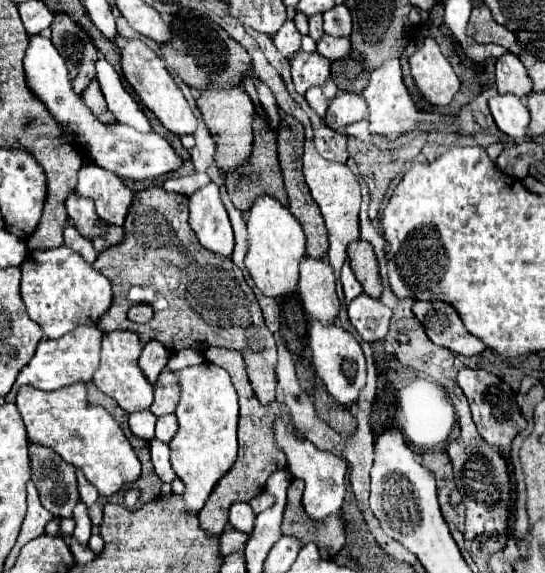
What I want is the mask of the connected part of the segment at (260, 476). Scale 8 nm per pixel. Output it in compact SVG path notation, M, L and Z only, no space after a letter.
M209 348L205 352L205 358L221 368L225 368L231 376L231 382L239 394L239 404L241 404L241 416L239 416L239 458L233 464L233 468L217 482L217 486L213 488L209 500L205 502L203 510L199 512L199 522L201 528L211 532L211 534L221 534L227 520L229 520L229 506L237 500L251 500L253 496L257 496L259 492L263 492L267 478L277 472L279 468L287 468L285 462L285 454L281 454L281 450L277 450L275 442L273 442L273 422L277 420L277 416L285 416L287 422L291 422L289 410L285 404L281 402L273 402L269 406L261 406L249 386L249 378L245 374L245 362L241 358L241 354L237 354L235 350L225 350L225 348Z

